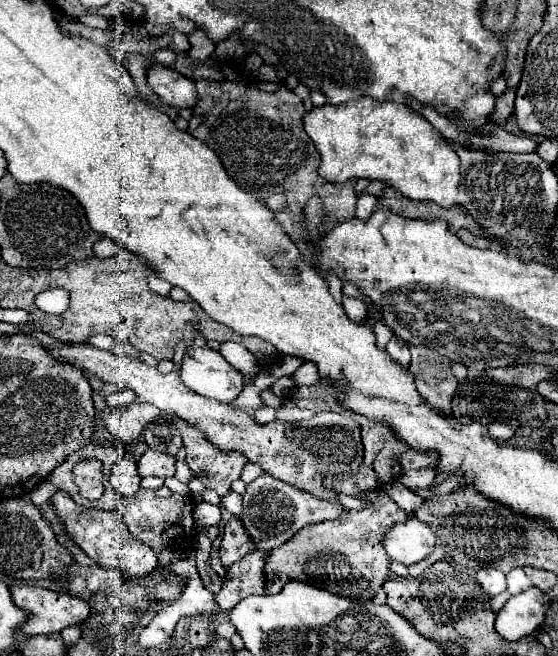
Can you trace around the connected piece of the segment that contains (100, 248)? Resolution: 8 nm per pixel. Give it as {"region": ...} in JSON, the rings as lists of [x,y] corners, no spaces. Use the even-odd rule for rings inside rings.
{"region":[[[103,237],[103,239],[99,239],[95,245],[93,245],[93,253],[97,255],[97,257],[113,257],[115,253],[119,253],[119,249],[115,247],[115,243],[113,243],[113,239],[109,239],[109,237]]]}

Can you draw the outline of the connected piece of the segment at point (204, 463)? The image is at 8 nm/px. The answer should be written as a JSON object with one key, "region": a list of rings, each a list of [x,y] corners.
{"region":[[[173,421],[181,433],[183,445],[187,449],[185,465],[191,469],[193,477],[197,477],[207,489],[213,489],[219,497],[225,497],[231,491],[231,483],[241,477],[241,469],[247,459],[241,453],[223,453],[213,447],[197,427]]]}

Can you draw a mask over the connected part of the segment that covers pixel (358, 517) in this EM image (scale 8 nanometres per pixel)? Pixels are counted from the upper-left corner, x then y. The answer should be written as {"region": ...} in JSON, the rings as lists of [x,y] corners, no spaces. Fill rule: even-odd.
{"region":[[[383,491],[357,493],[371,507],[343,513],[339,519],[303,527],[287,543],[267,553],[265,559],[265,593],[279,593],[287,581],[303,581],[349,599],[371,601],[377,587],[383,585],[389,569],[389,555],[383,549],[381,537],[397,521],[405,521],[407,513]]]}

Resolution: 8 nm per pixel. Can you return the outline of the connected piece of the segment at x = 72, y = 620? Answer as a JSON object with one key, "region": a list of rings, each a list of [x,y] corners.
{"region":[[[13,585],[11,587],[11,597],[13,597],[13,603],[17,607],[23,607],[23,611],[29,613],[29,621],[25,621],[19,627],[25,635],[51,635],[51,633],[61,633],[69,625],[81,625],[89,617],[89,613],[91,613],[89,605],[83,599],[73,597],[69,593],[61,593],[61,591],[51,591],[51,589],[45,589],[45,587]]]}

